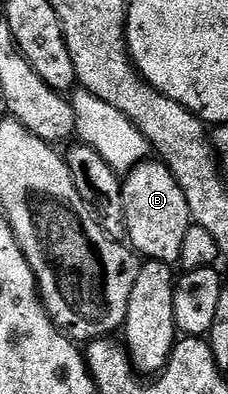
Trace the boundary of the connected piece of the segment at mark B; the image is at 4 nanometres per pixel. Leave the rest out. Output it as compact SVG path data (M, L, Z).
M160 160L141 162L124 175L121 191L128 245L142 259L151 262L180 263L183 236L187 236L191 219L187 208L187 196L183 196L183 188L179 188L175 176L171 176L164 162Z

